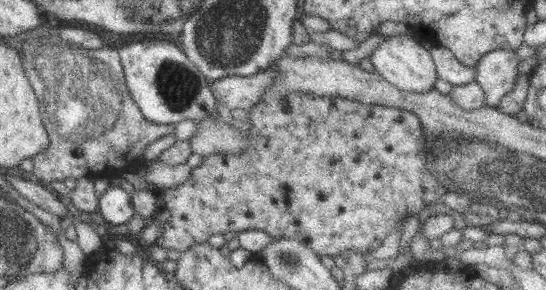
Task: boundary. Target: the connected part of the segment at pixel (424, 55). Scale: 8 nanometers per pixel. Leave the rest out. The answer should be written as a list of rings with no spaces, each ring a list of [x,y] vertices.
[[[409,32],[384,37],[368,55],[368,61],[373,65],[373,71],[383,77],[384,81],[403,92],[420,93],[432,89],[434,80],[438,78],[430,52],[424,49],[421,41]]]

